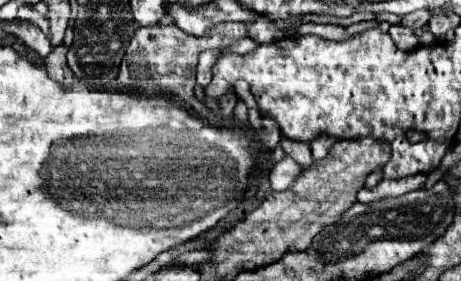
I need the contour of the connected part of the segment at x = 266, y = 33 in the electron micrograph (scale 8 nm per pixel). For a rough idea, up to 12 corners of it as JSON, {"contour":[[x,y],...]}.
{"contour":[[269,18],[247,24],[247,36],[257,44],[285,38]]}

